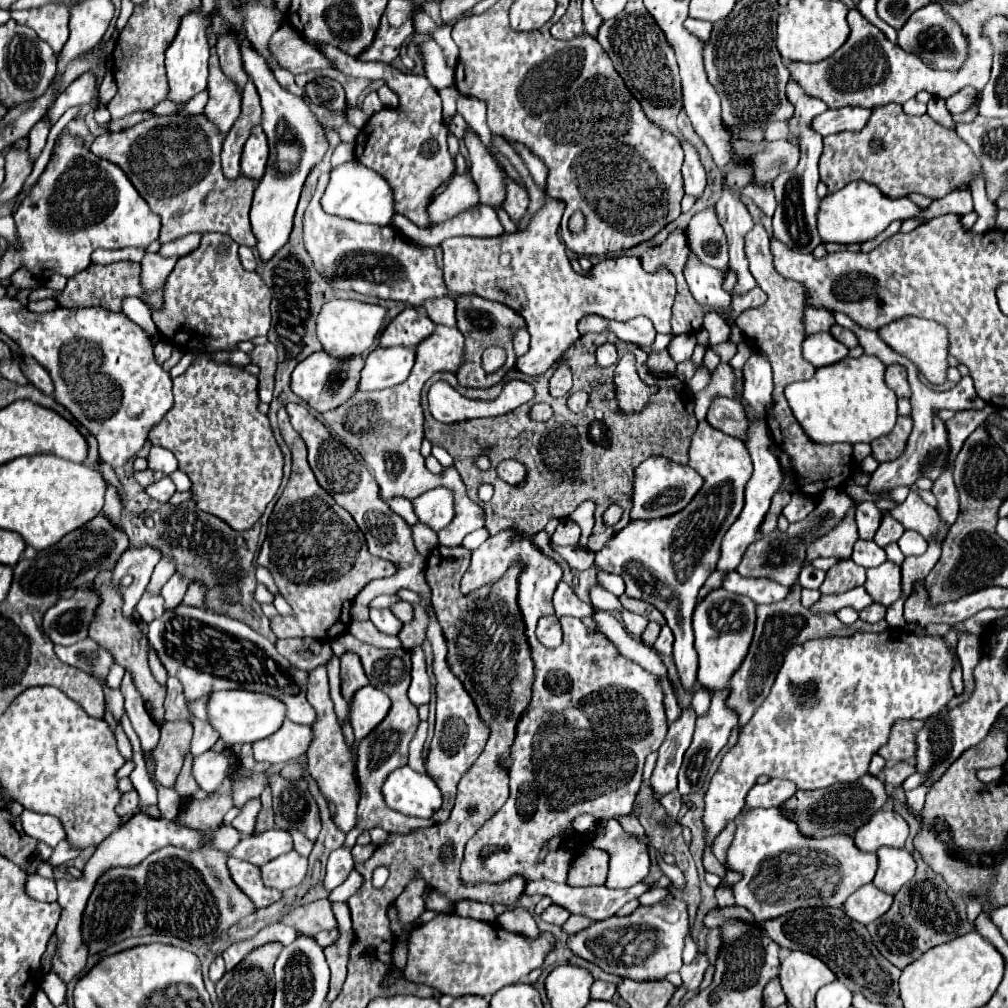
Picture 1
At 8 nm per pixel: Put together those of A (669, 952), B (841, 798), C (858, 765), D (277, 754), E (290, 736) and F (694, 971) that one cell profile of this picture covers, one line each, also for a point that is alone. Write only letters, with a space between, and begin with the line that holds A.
A
B
C
D E
F

